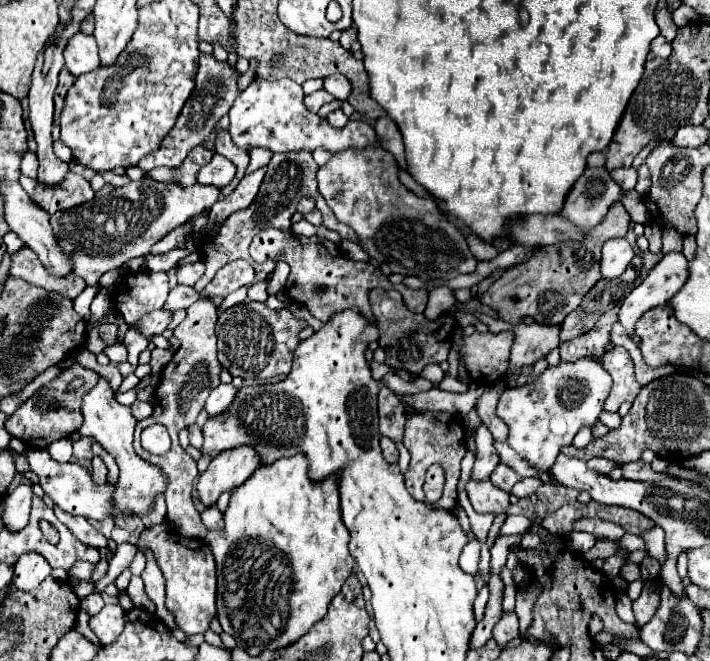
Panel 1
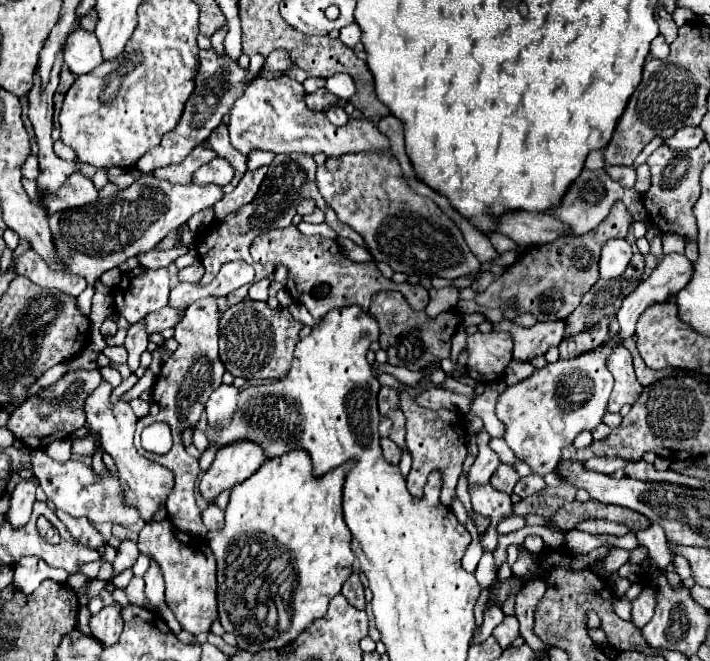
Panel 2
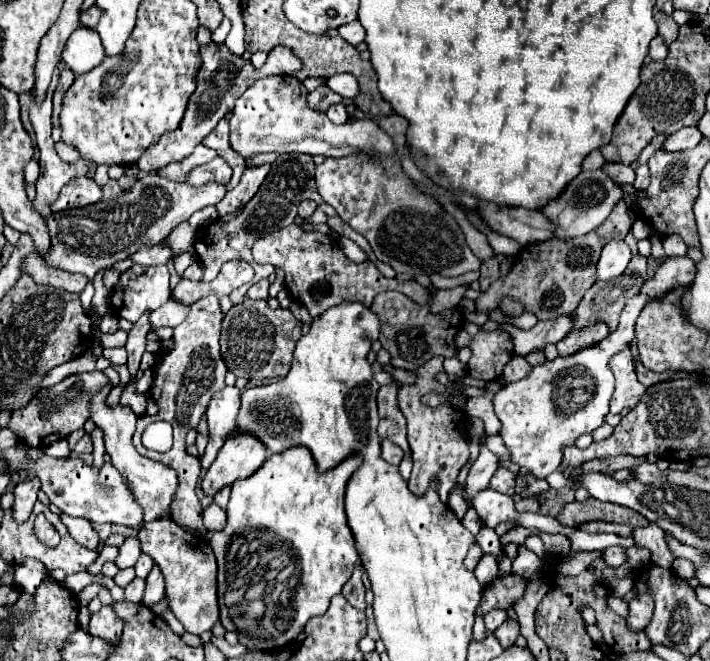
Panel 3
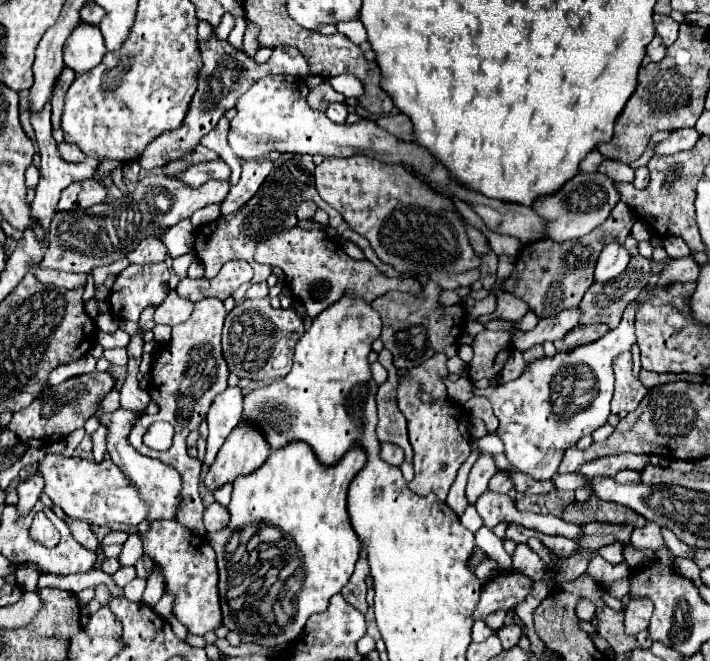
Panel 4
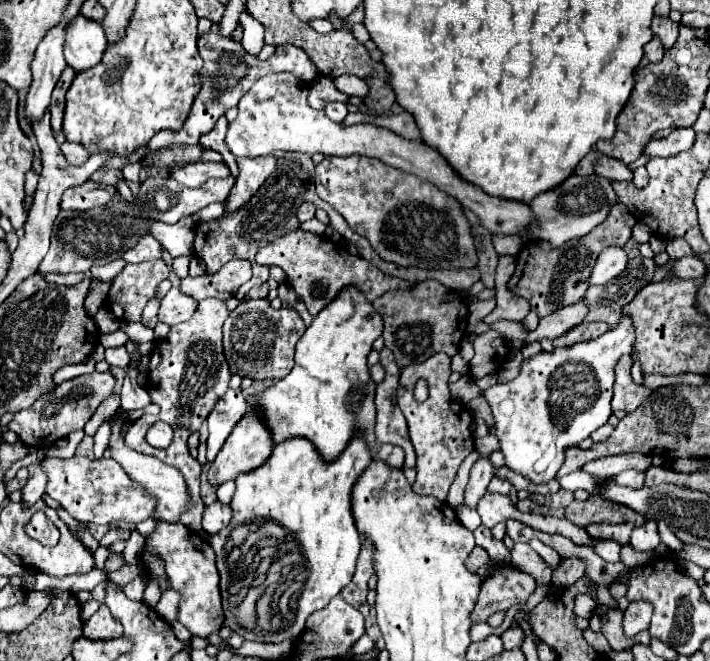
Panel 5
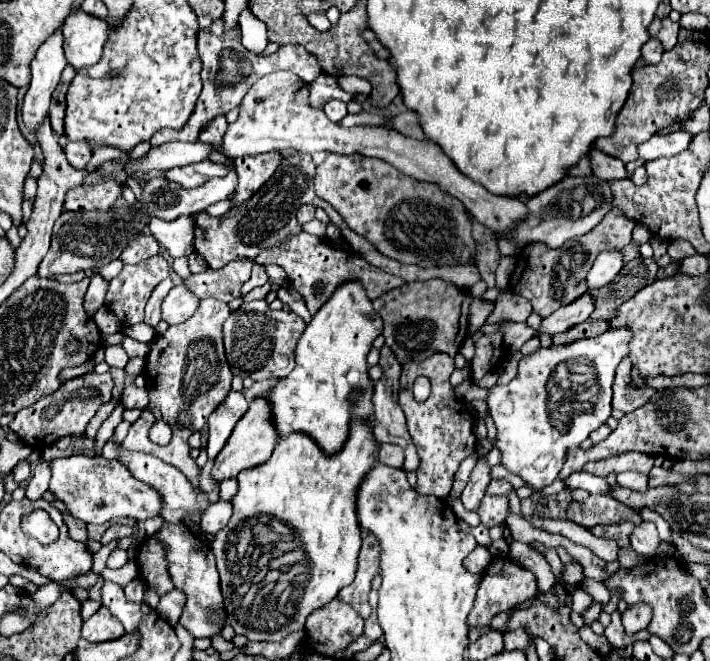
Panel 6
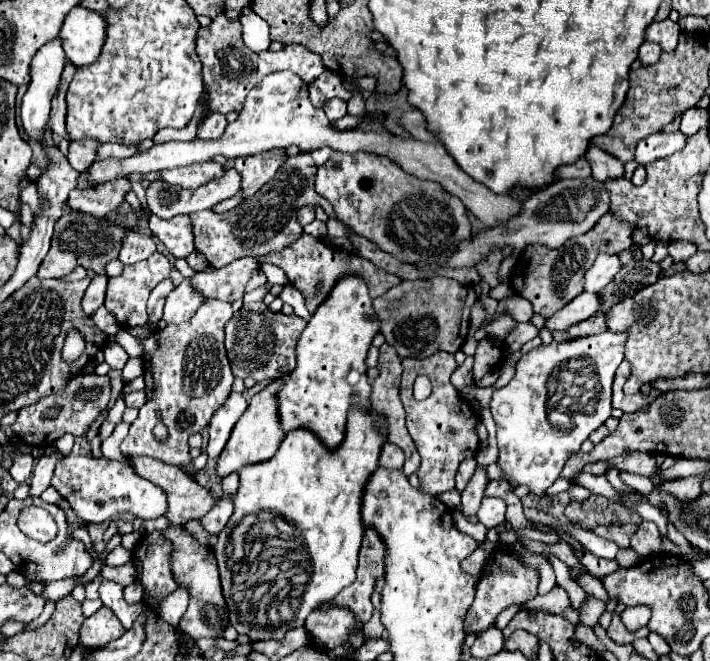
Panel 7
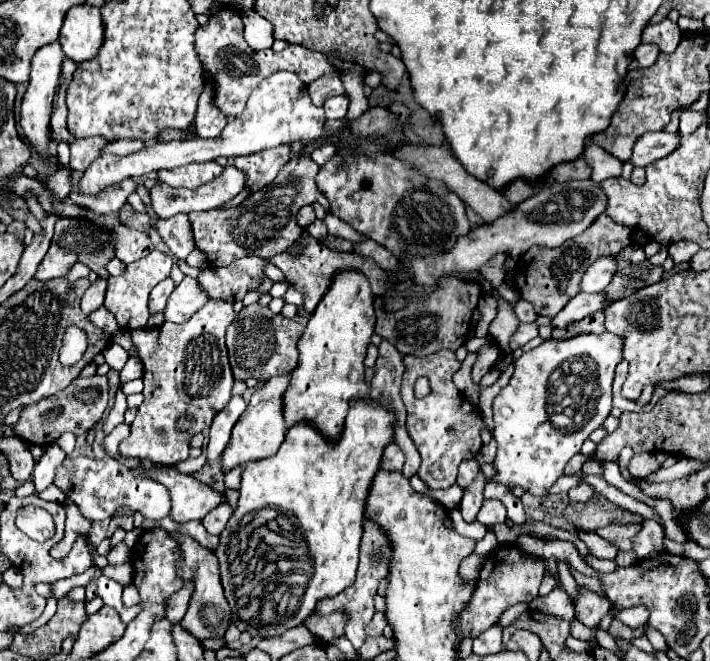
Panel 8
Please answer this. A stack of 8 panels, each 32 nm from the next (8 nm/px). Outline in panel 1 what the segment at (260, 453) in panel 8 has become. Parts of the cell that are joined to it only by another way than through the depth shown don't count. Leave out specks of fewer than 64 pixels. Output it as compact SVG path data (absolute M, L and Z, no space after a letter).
M238 446L216 456L206 472L200 474L196 490L204 506L214 506L218 496L244 484L260 466L260 458L252 446Z

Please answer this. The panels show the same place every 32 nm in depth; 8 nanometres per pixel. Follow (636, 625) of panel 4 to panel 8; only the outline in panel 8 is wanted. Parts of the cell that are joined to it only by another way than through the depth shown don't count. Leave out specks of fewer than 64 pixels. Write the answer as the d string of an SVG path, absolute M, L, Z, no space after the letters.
M634 606L634 608L624 608L616 614L616 618L620 618L620 622L624 622L628 628L640 628L648 622L648 608L642 606Z

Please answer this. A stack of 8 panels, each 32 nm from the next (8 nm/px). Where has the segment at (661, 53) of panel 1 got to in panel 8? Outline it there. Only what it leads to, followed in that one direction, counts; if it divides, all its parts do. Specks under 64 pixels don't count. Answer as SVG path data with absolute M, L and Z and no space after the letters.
M640 44L634 54L636 54L636 60L638 60L640 68L648 68L658 60L660 48L656 48L656 44Z

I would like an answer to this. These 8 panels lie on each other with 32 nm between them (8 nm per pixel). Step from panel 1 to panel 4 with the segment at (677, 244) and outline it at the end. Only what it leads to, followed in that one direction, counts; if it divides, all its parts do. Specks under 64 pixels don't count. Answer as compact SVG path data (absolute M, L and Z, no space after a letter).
M668 236L664 238L664 250L670 258L682 258L682 256L690 256L690 248L684 244L684 240L680 240L678 236Z

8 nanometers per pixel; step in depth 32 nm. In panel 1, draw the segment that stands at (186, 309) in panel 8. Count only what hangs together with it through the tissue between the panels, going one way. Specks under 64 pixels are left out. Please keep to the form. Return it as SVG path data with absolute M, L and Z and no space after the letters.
M156 310L156 312L148 312L144 314L136 324L132 324L130 328L136 328L140 334L144 334L146 338L152 338L156 334L162 334L168 326L172 318L172 312L166 312L166 310Z

